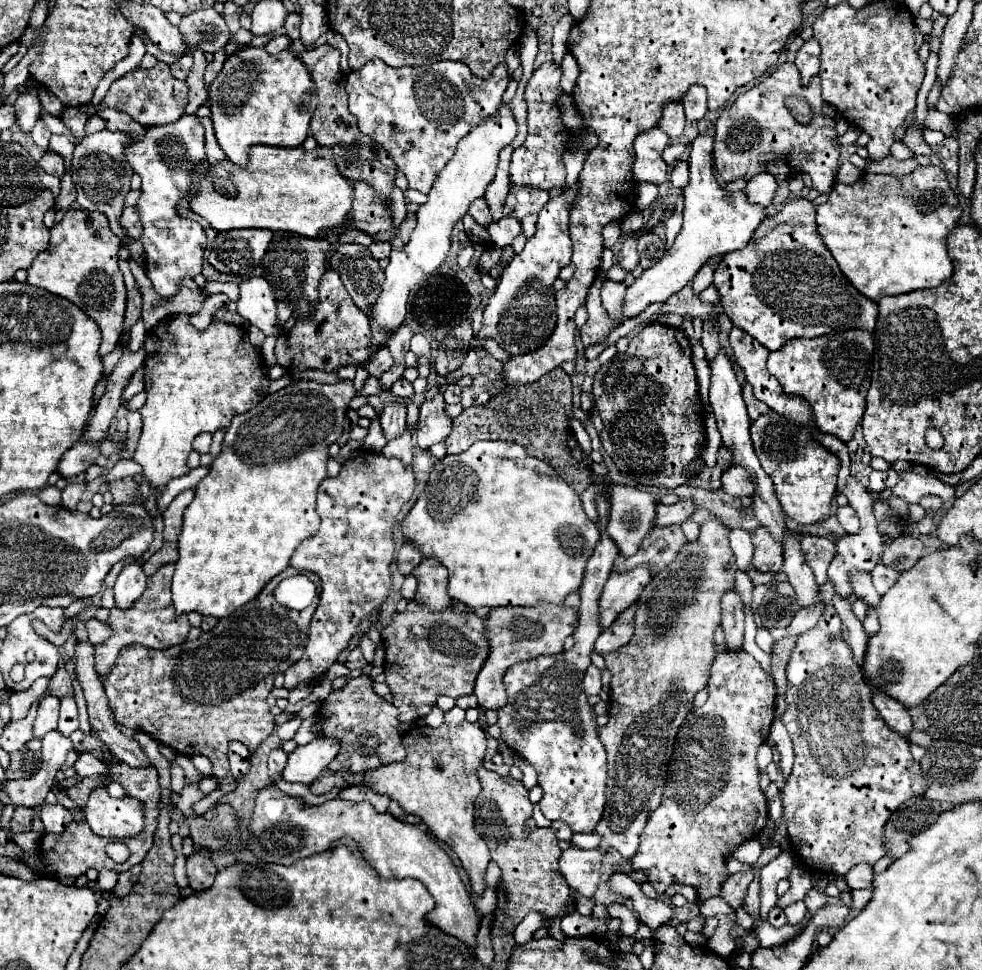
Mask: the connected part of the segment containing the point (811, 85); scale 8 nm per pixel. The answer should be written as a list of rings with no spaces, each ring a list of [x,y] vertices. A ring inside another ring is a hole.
[[[793,63],[779,65],[771,75],[767,75],[759,85],[741,93],[733,105],[725,107],[717,119],[715,169],[723,181],[751,179],[759,173],[769,173],[777,181],[777,193],[771,205],[779,205],[789,197],[789,179],[797,173],[807,173],[815,183],[815,191],[829,193],[833,189],[837,169],[839,169],[839,149],[835,119],[823,115],[825,101],[821,99],[821,81],[811,77],[809,83],[801,81],[801,73]],[[787,95],[799,95],[813,109],[815,117],[809,125],[799,125],[789,109],[785,107]]]

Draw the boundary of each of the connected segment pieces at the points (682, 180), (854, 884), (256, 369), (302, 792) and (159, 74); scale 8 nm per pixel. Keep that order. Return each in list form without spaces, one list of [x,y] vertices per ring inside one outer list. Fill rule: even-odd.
[[[679,161],[671,171],[671,183],[673,183],[673,187],[683,189],[687,185],[687,181],[689,181],[689,165],[687,165],[687,161]]]
[[[857,865],[847,875],[845,881],[851,889],[867,889],[873,885],[873,865]]]
[[[183,313],[169,315],[159,325],[147,331],[145,337],[145,393],[147,401],[139,409],[143,417],[143,431],[133,459],[143,467],[143,477],[155,489],[155,497],[163,493],[169,479],[187,473],[187,455],[192,451],[193,439],[199,433],[215,433],[217,429],[227,429],[231,419],[239,413],[253,409],[265,395],[269,387],[267,371],[261,353],[251,345],[249,333],[243,327],[213,321],[207,329],[197,331],[189,325],[189,317]]]
[[[283,778],[278,779],[276,785],[281,791],[288,795],[301,797],[308,805],[320,805],[328,800],[335,799],[337,793],[341,791],[341,789],[337,787],[337,789],[333,789],[331,793],[327,793],[327,795],[316,796],[311,793],[308,785],[303,785],[302,783],[290,783]]]
[[[159,61],[153,69],[133,69],[127,75],[123,75],[121,79],[117,79],[97,107],[93,107],[89,111],[79,111],[77,107],[75,109],[65,109],[61,119],[69,127],[69,131],[75,135],[75,139],[81,141],[85,137],[87,119],[97,115],[105,107],[123,111],[123,113],[131,115],[137,123],[145,125],[145,127],[147,125],[167,125],[167,123],[177,121],[185,113],[185,107],[187,107],[187,83],[175,79],[171,75],[169,65]]]

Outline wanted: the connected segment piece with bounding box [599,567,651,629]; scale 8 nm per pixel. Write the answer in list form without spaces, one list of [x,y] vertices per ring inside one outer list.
[[[637,567],[629,573],[611,573],[599,599],[601,629],[611,625],[619,613],[629,609],[639,599],[647,581],[651,581],[647,567]]]

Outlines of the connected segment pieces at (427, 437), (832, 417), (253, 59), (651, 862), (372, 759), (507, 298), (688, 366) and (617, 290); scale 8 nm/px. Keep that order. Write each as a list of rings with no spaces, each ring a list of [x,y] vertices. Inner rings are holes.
[[[439,391],[431,401],[421,405],[419,425],[417,425],[417,445],[421,449],[429,449],[431,445],[445,441],[451,433],[451,417],[445,411],[443,393]]]
[[[865,329],[827,333],[815,339],[791,339],[779,351],[771,351],[767,369],[779,379],[783,393],[805,399],[819,433],[851,441],[865,413],[865,397],[871,385],[873,337]]]
[[[245,47],[225,61],[209,89],[209,105],[221,149],[227,159],[245,167],[251,145],[299,147],[307,139],[317,93],[309,69],[295,53],[267,55],[261,47]]]
[[[719,651],[707,683],[709,699],[703,707],[693,709],[683,727],[677,731],[673,757],[667,769],[661,805],[649,817],[639,849],[631,859],[633,871],[645,871],[647,883],[663,895],[671,883],[689,885],[697,891],[697,903],[721,893],[729,877],[727,859],[745,841],[755,839],[767,825],[767,799],[759,789],[759,767],[755,761],[757,747],[767,741],[769,727],[775,719],[775,683],[747,651]]]
[[[371,677],[351,679],[343,689],[333,691],[321,703],[319,717],[323,721],[323,735],[337,737],[341,741],[341,751],[329,765],[331,771],[373,771],[381,765],[399,763],[405,757],[403,741],[397,731],[397,709],[393,703],[387,703],[383,697],[375,695],[371,685]]]
[[[571,193],[551,199],[539,211],[537,233],[525,243],[525,249],[511,259],[503,269],[497,283],[495,295],[489,299],[483,317],[483,329],[477,335],[477,341],[485,337],[495,339],[509,355],[523,355],[535,349],[541,349],[551,337],[557,317],[555,317],[555,289],[553,283],[559,277],[559,271],[571,263],[571,239],[569,239],[569,203],[573,201]]]
[[[657,321],[641,329],[629,341],[629,347],[623,355],[617,355],[597,371],[593,381],[593,397],[605,425],[605,429],[599,433],[601,445],[621,473],[631,475],[637,483],[647,487],[677,489],[705,469],[703,463],[695,467],[695,473],[685,473],[693,461],[701,459],[707,447],[707,437],[703,431],[705,409],[701,403],[695,367],[691,361],[691,345],[681,329],[673,329]]]
[[[607,279],[603,283],[603,287],[601,287],[601,303],[603,303],[603,307],[607,309],[609,315],[619,317],[621,307],[623,307],[625,289],[627,287],[623,283],[617,283],[617,281],[611,281],[611,279]]]

